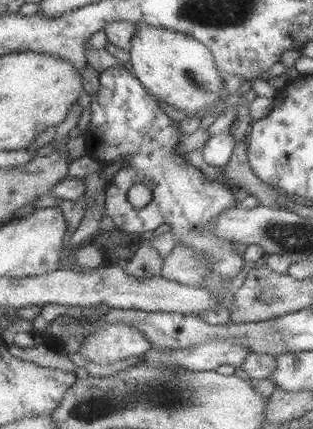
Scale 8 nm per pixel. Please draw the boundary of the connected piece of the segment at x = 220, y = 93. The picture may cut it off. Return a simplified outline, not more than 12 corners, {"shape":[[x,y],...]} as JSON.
{"shape":[[138,24],[129,66],[156,99],[199,119],[224,76],[196,38]]}

